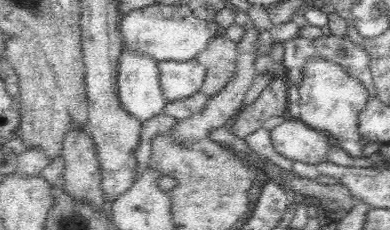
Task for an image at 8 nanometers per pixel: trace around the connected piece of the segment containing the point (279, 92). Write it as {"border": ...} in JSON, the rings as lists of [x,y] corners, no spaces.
{"border":[[[285,77],[274,78],[259,96],[253,98],[252,103],[239,110],[229,124],[230,132],[245,139],[247,135],[262,128],[269,117],[287,117],[290,103],[287,98],[288,87]]]}

